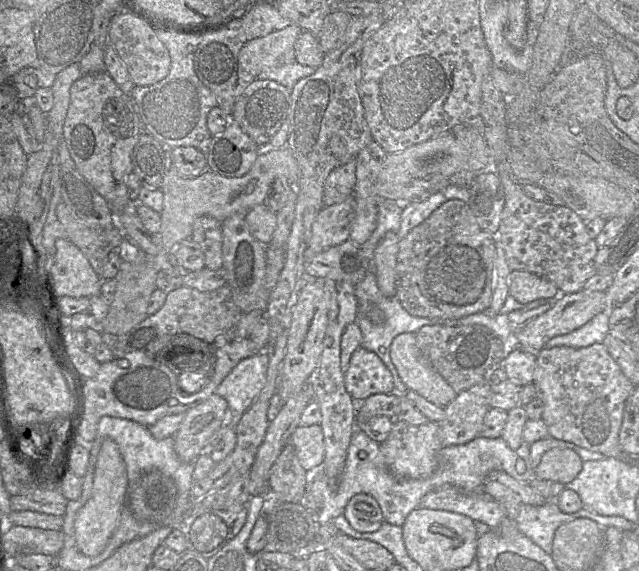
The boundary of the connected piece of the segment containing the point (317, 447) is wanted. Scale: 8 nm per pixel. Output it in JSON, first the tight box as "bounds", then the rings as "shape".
{"bounds":[289,424,325,471],"shape":[[[320,424],[299,425],[289,444],[294,447],[298,461],[306,471],[317,471],[324,463],[325,439]]]}

